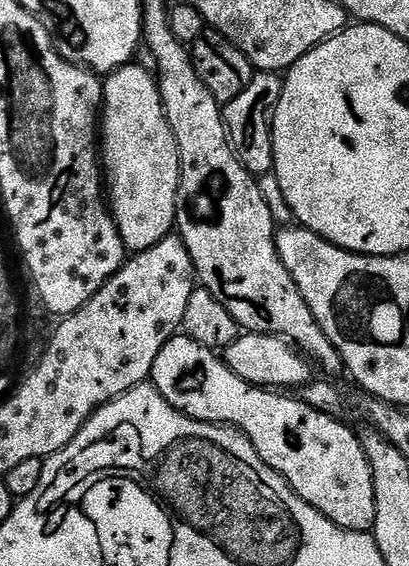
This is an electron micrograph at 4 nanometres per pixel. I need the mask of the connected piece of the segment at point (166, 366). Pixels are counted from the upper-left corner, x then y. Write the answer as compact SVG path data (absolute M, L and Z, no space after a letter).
M179 334L173 336L156 354L152 373L153 387L167 405L191 416L193 420L203 420L209 424L233 426L243 432L256 446L256 454L272 470L279 472L288 483L290 489L308 506L312 506L320 514L327 516L336 526L353 532L370 532L376 518L376 498L372 494L372 470L368 466L368 458L364 458L364 450L358 441L358 432L336 416L320 414L312 406L308 406L301 398L294 400L278 390L257 388L255 384L244 382L225 364L223 357L213 348L205 348L191 336Z

